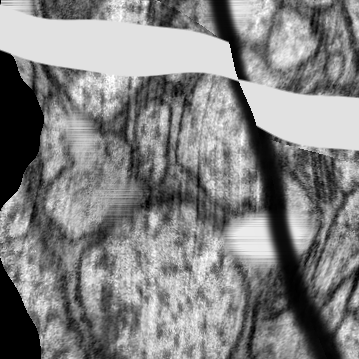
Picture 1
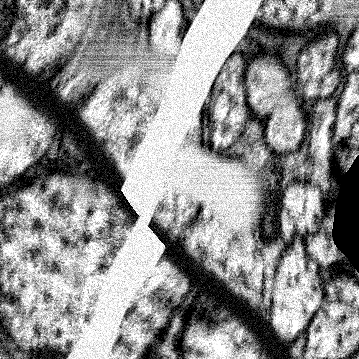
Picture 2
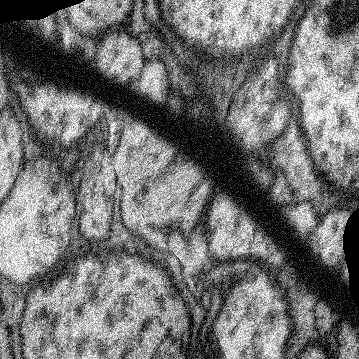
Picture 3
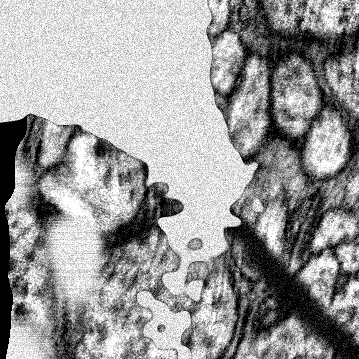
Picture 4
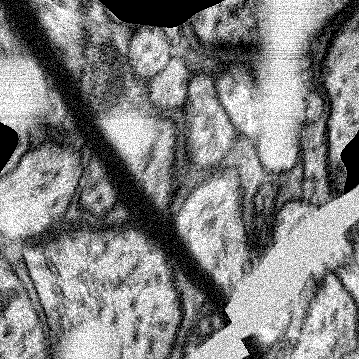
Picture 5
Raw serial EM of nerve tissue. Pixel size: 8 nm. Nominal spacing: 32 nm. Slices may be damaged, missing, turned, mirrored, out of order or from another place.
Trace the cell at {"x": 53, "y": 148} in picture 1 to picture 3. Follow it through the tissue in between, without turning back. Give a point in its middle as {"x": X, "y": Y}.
{"x": 0, "y": 163}

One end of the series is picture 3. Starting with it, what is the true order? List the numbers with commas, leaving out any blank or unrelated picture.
3, 2, 5, 1, 4

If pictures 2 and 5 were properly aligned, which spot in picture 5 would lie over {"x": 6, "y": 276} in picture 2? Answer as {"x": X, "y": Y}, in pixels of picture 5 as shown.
{"x": 67, "y": 323}

